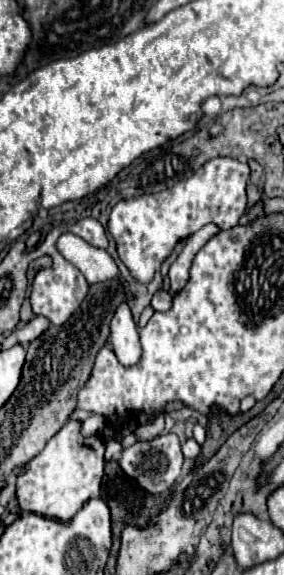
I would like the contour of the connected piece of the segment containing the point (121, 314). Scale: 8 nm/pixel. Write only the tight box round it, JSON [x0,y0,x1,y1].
[111,304,141,366]

